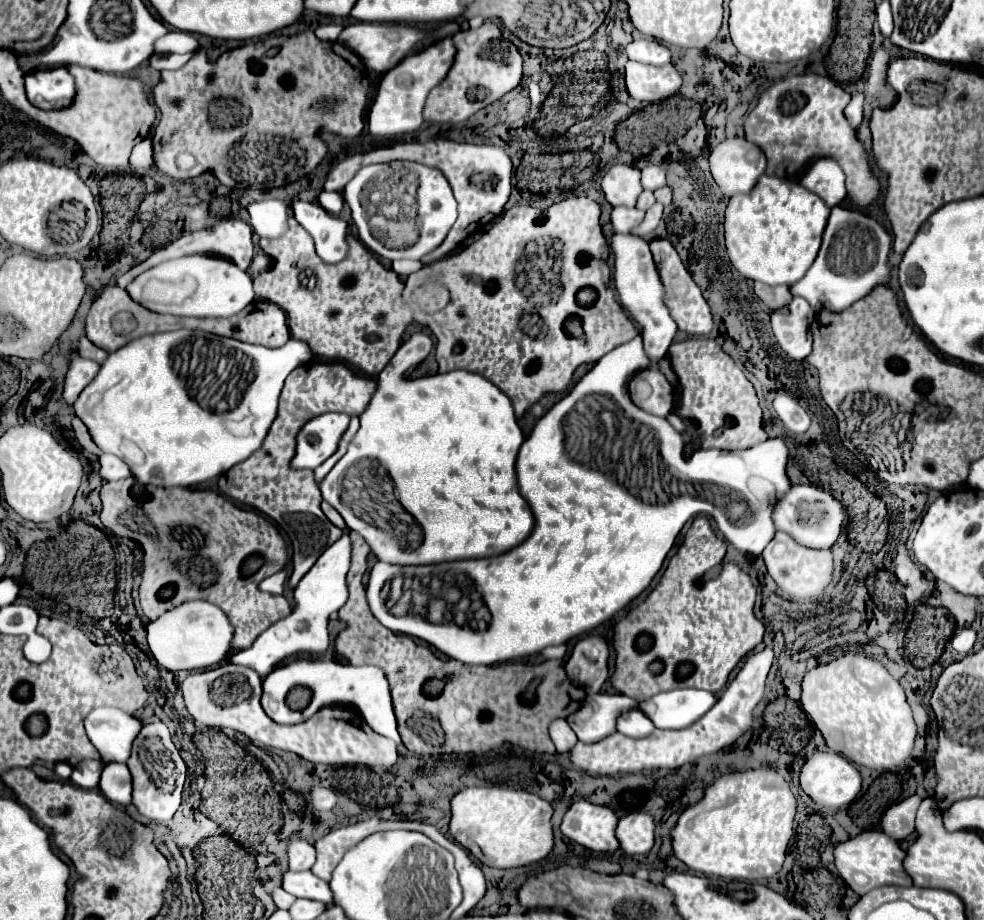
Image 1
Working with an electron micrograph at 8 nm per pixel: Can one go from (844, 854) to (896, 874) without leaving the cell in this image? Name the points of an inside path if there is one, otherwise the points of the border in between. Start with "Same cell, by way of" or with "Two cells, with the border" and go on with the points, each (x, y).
Same cell, by way of (895, 875)

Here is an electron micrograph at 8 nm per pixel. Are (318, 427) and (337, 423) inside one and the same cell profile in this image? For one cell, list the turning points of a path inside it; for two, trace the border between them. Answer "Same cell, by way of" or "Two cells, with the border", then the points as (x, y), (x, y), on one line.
Same cell, by way of (330, 428)

